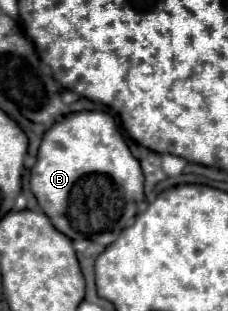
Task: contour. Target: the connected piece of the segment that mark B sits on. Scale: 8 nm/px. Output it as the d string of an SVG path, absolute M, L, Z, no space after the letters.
M80 111L66 115L44 133L38 149L38 161L32 167L30 189L38 199L40 209L66 237L84 239L104 231L118 235L124 227L132 225L134 215L138 213L136 203L144 201L144 175L138 159L132 155L122 133L118 131L114 117L106 111Z

